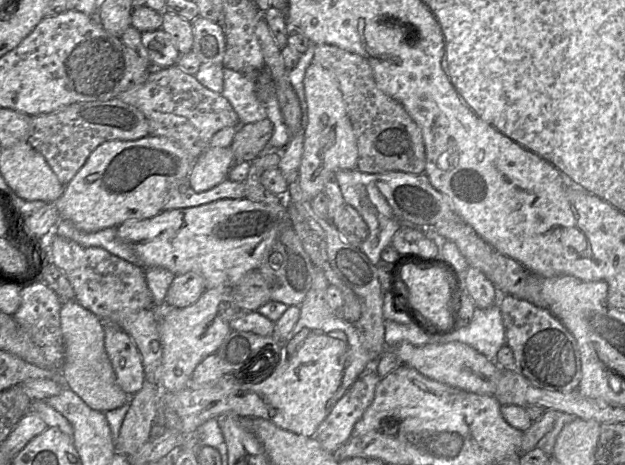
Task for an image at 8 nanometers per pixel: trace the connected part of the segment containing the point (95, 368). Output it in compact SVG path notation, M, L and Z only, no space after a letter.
M73 300L73 301L63 302L63 304L61 305L60 327L61 327L61 331L62 331L63 340L64 340L64 364L61 368L61 375L62 375L62 380L65 383L65 385L67 386L67 388L70 389L72 392L74 392L78 397L80 397L82 399L82 401L88 407L90 407L91 409L93 409L95 411L101 412L103 414L107 411L117 409L121 406L123 406L126 402L128 402L129 398L132 396L129 396L125 392L123 392L122 389L116 383L114 370L113 370L112 365L110 363L110 360L107 356L107 353L105 351L105 347L104 347L104 323L97 316L95 316L93 313L91 313L90 311L81 307L77 301Z

